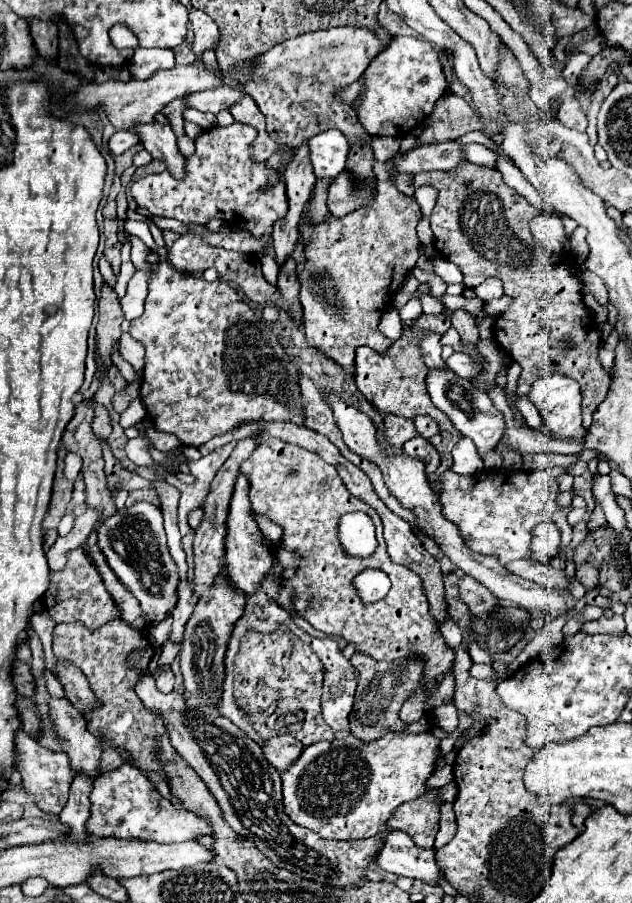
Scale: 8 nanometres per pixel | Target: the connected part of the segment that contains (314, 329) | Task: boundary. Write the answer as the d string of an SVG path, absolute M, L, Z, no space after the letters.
M385 179L377 182L377 197L363 209L357 209L343 219L337 219L329 215L325 223L319 223L315 227L301 225L301 237L307 243L305 255L307 265L303 273L299 275L301 281L301 305L303 305L303 323L305 323L305 335L307 343L321 351L325 357L333 359L341 369L353 373L353 361L355 361L355 349L359 345L369 345L375 351L383 351L391 345L391 339L387 339L379 329L379 317L385 309L391 307L393 295L397 293L399 285L403 283L405 275L415 267L419 253L417 253L417 233L415 227L419 223L421 211L413 197L403 195L395 187L393 179Z

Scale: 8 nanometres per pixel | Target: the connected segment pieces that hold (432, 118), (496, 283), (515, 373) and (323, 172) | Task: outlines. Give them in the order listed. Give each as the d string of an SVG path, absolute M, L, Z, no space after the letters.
M449 91L449 95L441 95L433 113L425 119L425 131L419 139L421 143L441 143L469 131L481 131L481 127L481 119L477 119L467 101Z
M491 277L491 279L485 279L485 283L477 285L475 287L475 295L483 301L491 301L491 299L497 299L497 297L503 297L503 285L499 279Z
M513 363L509 369L507 369L507 389L509 393L513 395L513 401L517 401L517 381L519 381L519 365Z
M329 129L311 137L309 149L317 177L335 179L339 173L343 173L349 153L349 141L345 139L345 135L341 135L341 131Z

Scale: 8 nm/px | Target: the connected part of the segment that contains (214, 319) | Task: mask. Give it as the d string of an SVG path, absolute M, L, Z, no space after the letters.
M119 233L119 239L121 243L127 239L131 241L131 261L135 265L137 271L151 271L149 275L149 295L145 299L145 313L139 317L139 319L133 319L131 321L131 329L129 329L129 335L139 339L139 343L145 347L145 369L143 369L143 383L141 383L141 401L147 409L147 415L149 419L153 421L153 425L159 429L159 431L167 431L167 433L175 433L183 445L193 445L193 447L199 447L201 443L209 441L211 437L215 435L223 435L223 433L229 433L229 431L235 431L241 423L255 423L255 421L293 421L297 425L303 425L303 399L301 399L301 393L299 393L299 371L297 367L291 363L291 357L285 353L285 349L281 347L281 343L275 339L275 335L271 333L271 329L265 327L263 319L255 317L255 313L251 311L251 307L247 303L243 303L239 299L239 293L225 281L217 279L215 283L207 283L205 279L197 279L193 275L183 275L179 271L175 271L171 267L171 263L159 263L159 265L151 265L147 263L147 245L139 239L139 237L133 237L133 235L123 235Z

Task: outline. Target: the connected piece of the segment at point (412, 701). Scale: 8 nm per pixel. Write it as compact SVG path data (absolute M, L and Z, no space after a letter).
M425 689L409 697L409 701L401 707L401 719L408 725L419 721L425 713L425 701L427 701Z

